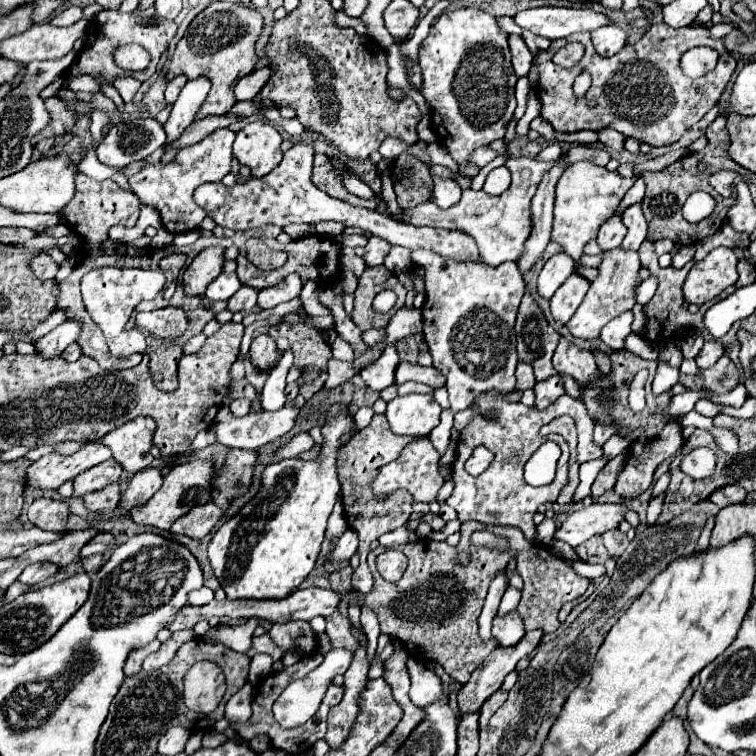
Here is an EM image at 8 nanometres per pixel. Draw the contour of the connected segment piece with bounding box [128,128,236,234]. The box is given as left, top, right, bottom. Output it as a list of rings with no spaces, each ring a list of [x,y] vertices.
[[[230,128],[214,130],[198,144],[192,144],[188,148],[180,148],[176,158],[162,166],[162,164],[150,164],[142,168],[138,174],[134,174],[128,182],[132,190],[138,194],[140,202],[154,206],[160,212],[162,226],[174,234],[190,232],[200,226],[200,222],[206,218],[206,212],[194,204],[192,192],[196,186],[204,182],[220,182],[222,176],[228,174],[230,162],[232,162],[232,142],[236,134]]]

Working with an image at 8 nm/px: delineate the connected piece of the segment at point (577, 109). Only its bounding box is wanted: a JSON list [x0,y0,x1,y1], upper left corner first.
[534,22,736,146]

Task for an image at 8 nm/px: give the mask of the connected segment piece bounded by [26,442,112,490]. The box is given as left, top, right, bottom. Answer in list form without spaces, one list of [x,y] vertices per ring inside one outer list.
[[[88,442],[70,456],[52,452],[32,462],[32,466],[26,470],[26,478],[28,478],[26,484],[34,488],[42,488],[42,490],[60,488],[66,480],[76,478],[80,472],[100,462],[106,462],[110,458],[112,458],[112,452],[102,442]]]

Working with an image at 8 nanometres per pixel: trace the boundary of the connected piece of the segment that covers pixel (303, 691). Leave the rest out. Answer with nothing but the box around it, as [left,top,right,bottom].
[274,650,352,728]

